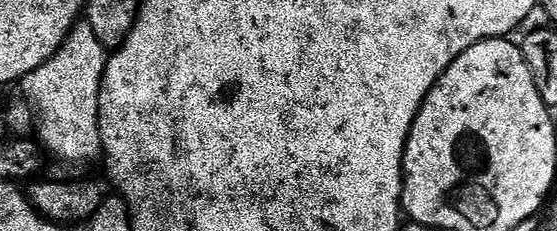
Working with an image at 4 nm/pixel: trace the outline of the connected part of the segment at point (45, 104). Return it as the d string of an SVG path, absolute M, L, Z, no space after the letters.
M77 24L72 27L72 31L68 34L68 38L58 48L58 52L54 56L50 56L50 60L46 60L46 64L42 64L34 72L30 72L19 83L18 89L29 98L27 101L30 103L31 109L34 111L35 121L40 122L40 135L38 135L39 141L42 143L43 149L47 151L49 155L56 154L57 158L72 166L78 164L86 164L92 162L101 157L103 150L101 148L101 134L100 134L100 85L104 79L104 68L106 65L106 51L102 43L98 40L98 36L94 36L94 28L90 28L86 24Z

